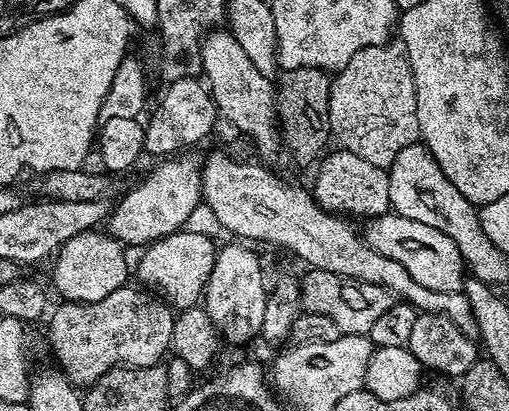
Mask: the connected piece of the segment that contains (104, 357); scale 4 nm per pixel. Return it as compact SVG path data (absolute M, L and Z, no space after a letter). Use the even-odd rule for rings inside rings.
M123 285L99 301L64 301L53 314L50 313L49 342L60 363L58 364L60 369L68 376L71 384L88 386L111 369L122 366L149 368L151 365L160 363L168 353L174 325L174 311L160 297L132 286Z

